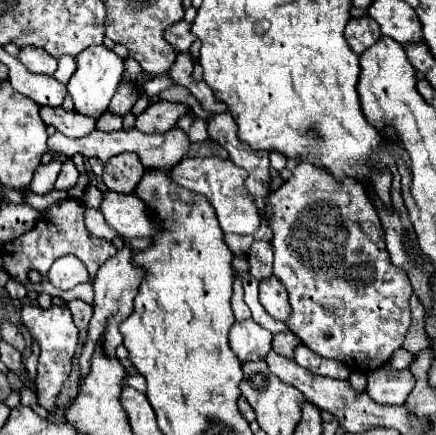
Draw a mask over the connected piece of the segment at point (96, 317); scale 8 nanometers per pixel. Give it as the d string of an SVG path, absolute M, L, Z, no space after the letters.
M121 248L107 264L103 264L95 276L95 302L93 302L93 318L89 322L87 330L87 342L83 344L81 356L79 356L79 370L81 370L81 380L85 378L89 366L91 366L91 356L95 352L95 346L101 342L101 348L105 356L115 356L115 348L123 342L119 334L119 324L133 312L133 298L137 294L137 288L143 280L143 270L131 264L133 250Z

